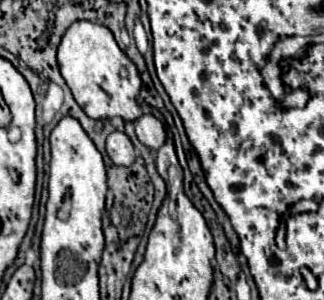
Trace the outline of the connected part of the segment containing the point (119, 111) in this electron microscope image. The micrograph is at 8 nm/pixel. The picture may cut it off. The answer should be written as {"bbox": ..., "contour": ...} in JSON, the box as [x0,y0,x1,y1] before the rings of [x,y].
{"bbox":[57,21,143,121],"contour":[[[75,21],[61,39],[57,61],[75,101],[91,119],[123,117],[125,121],[133,121],[143,115],[143,107],[137,103],[137,95],[143,85],[139,71],[135,63],[119,49],[113,33],[105,25]]]}

